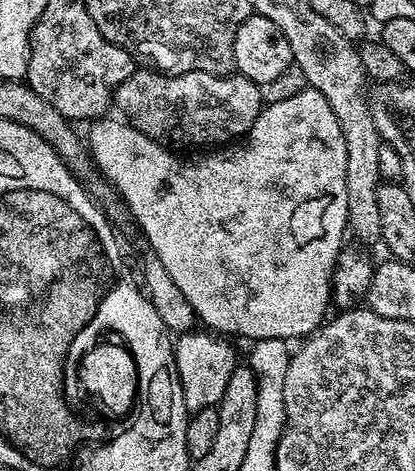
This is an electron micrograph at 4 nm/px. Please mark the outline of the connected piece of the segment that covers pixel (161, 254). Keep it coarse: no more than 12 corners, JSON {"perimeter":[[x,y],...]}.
{"perimeter":[[321,91],[182,161],[85,144],[196,318],[306,339],[345,248]]}

